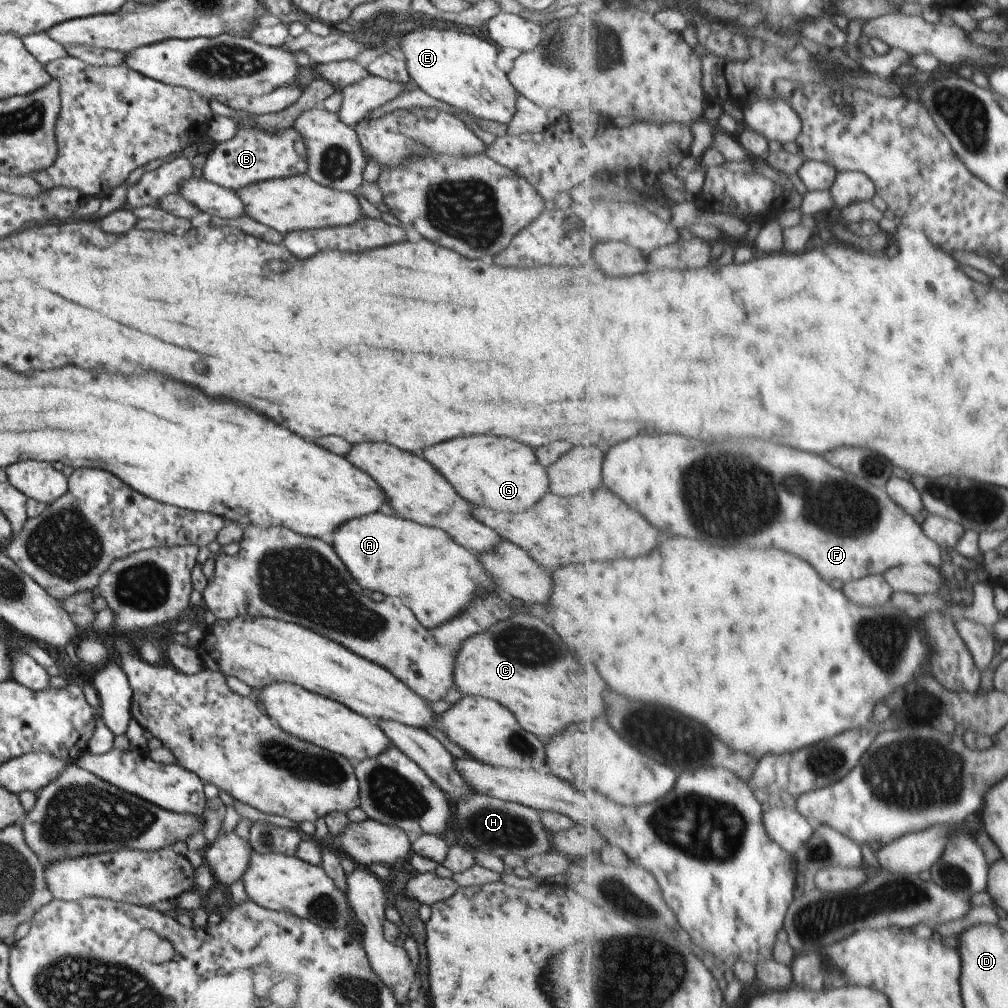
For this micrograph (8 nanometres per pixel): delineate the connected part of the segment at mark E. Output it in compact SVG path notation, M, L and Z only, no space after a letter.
M423 22L422 26L401 35L399 46L404 56L408 78L411 78L425 94L449 106L465 110L477 118L483 118L483 120L492 120L499 124L508 123L511 120L515 112L516 98L519 95L511 86L506 74L495 65L495 57L499 48L493 43L485 41L478 35L463 34L451 27L436 28Z

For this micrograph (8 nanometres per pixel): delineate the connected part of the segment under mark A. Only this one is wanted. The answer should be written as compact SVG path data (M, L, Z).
M377 509L341 524L331 538L333 552L361 588L400 598L425 628L458 615L479 595L497 591L501 597L500 589L479 566L476 554L461 548L437 527L420 525Z

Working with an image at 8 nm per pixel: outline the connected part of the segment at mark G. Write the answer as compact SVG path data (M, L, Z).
M463 436L445 440L441 444L429 446L423 450L423 458L436 468L436 471L452 485L454 491L470 505L485 507L495 512L519 512L531 508L535 502L541 500L542 494L547 488L545 472L535 462L533 452L527 446L521 446L519 442L497 438L497 436Z

